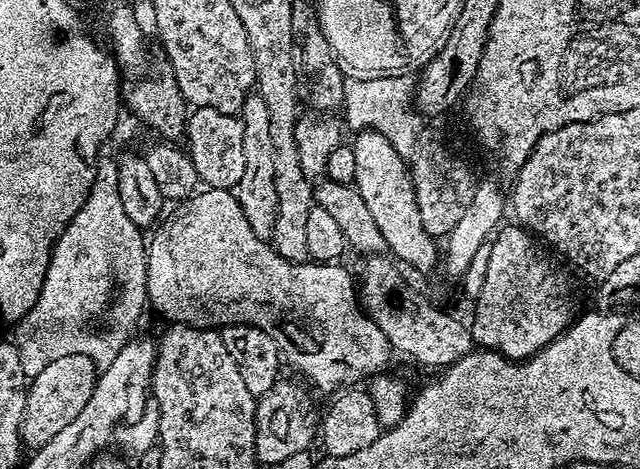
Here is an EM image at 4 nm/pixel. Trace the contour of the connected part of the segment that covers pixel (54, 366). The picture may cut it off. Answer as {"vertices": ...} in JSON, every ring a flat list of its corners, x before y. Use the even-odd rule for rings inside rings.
{"vertices":[[72,354,71,356,60,356,47,359,44,370,40,370,29,381,25,389,24,410,22,411,22,421,18,427,18,434,23,445,27,444,27,449,33,450,52,442,80,410,84,410,84,402,92,398,94,381,96,379,95,361,89,355,81,356]]}

